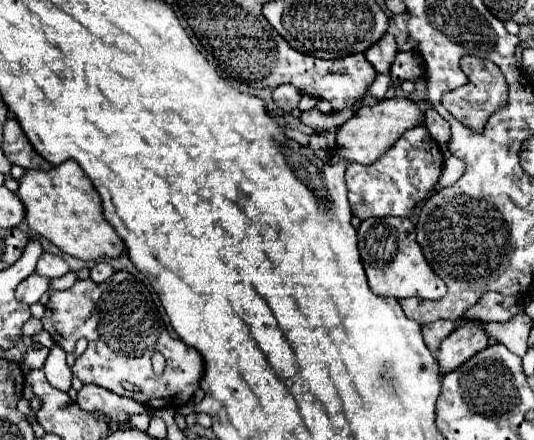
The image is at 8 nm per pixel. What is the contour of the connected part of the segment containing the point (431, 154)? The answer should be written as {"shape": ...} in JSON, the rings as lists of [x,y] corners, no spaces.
{"shape":[[[423,123],[415,125],[401,139],[385,153],[383,159],[365,167],[359,163],[349,163],[345,171],[345,181],[349,189],[349,203],[351,213],[355,217],[369,219],[369,217],[413,217],[415,207],[427,199],[427,195],[435,189],[439,175],[443,171],[443,155],[433,137],[429,135]]]}

